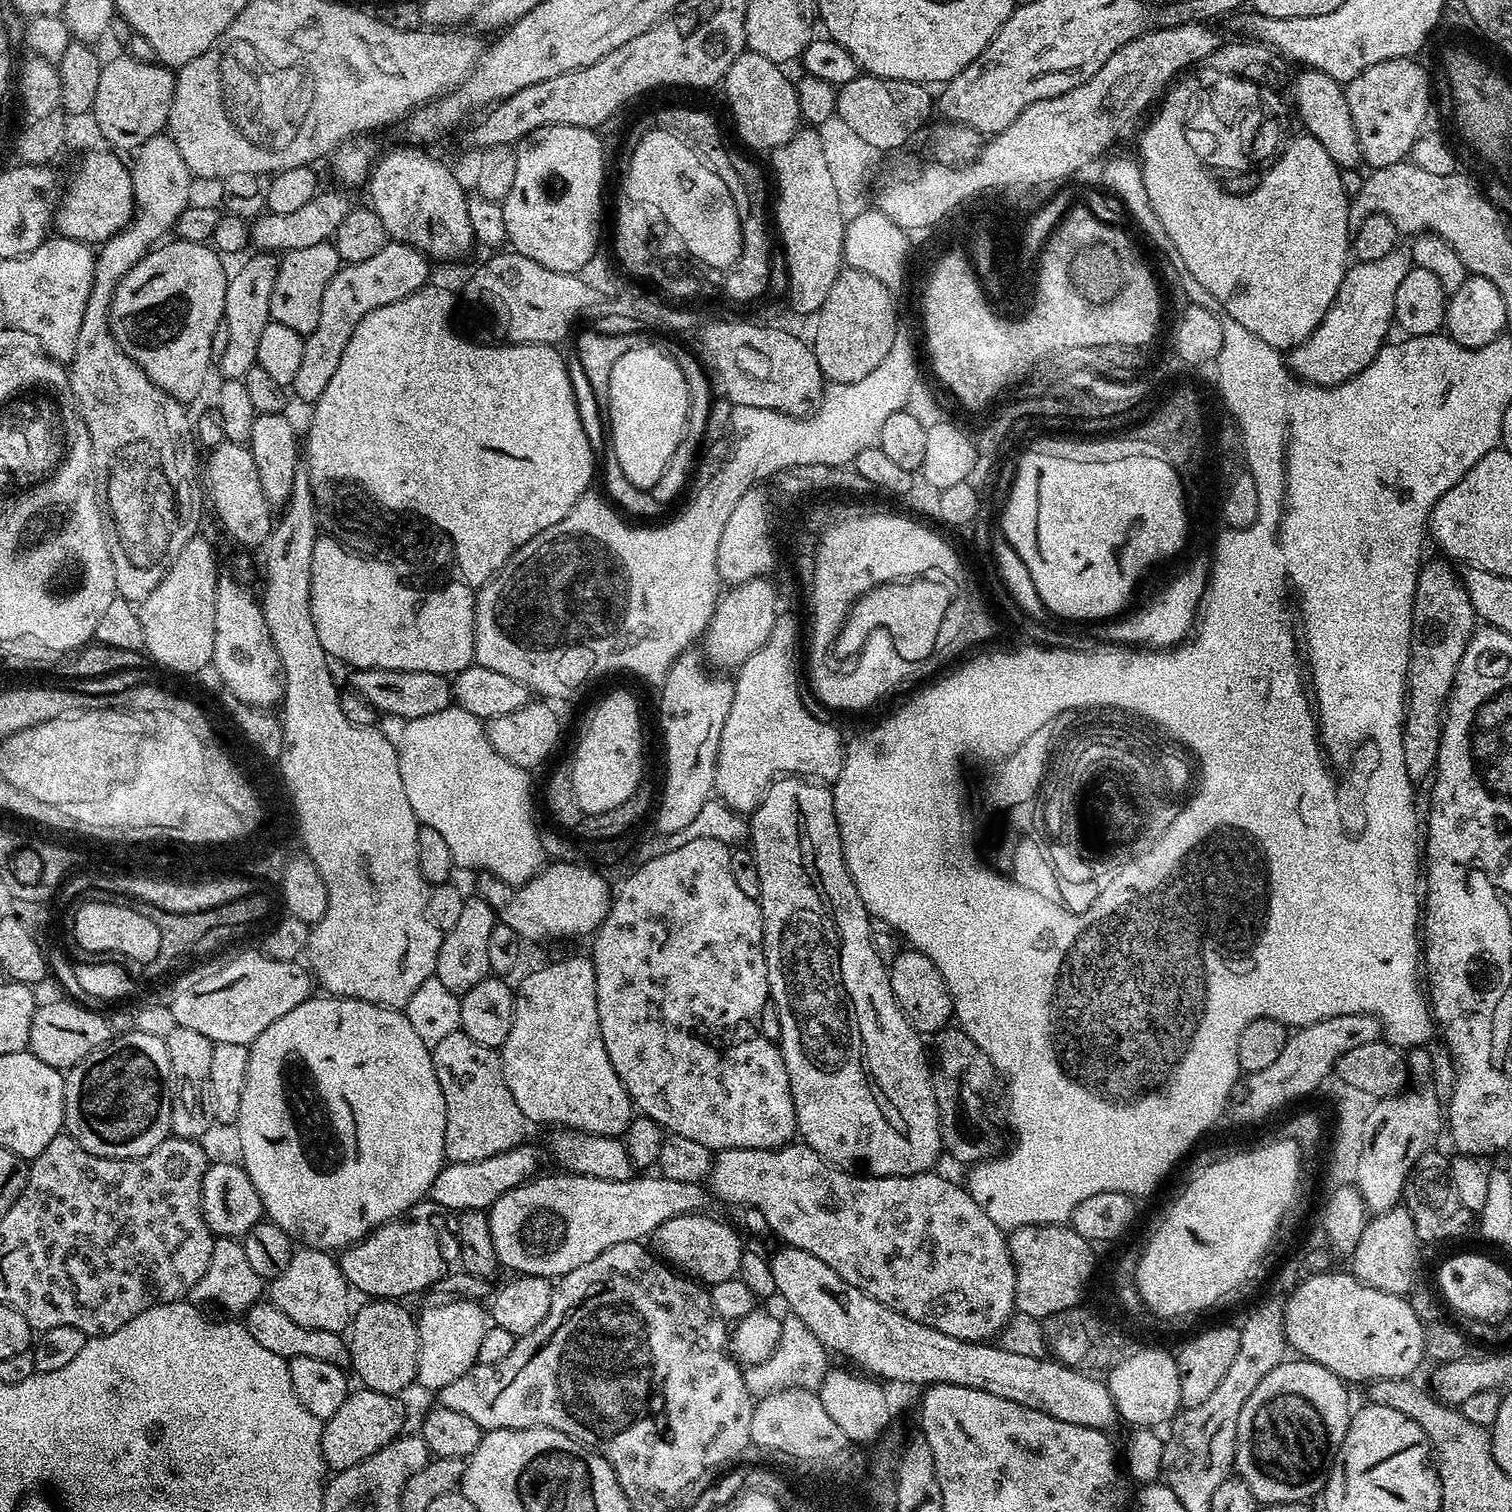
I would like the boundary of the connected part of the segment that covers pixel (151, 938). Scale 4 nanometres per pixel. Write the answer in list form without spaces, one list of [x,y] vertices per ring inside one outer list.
[[[87,902],[77,912],[72,912],[72,936],[76,939],[76,944],[81,948],[81,953],[87,954],[90,951],[114,950],[115,953],[126,954],[129,958],[134,958],[134,962],[148,964],[150,958],[158,958],[158,950],[162,946],[163,932],[160,932],[154,922],[141,914],[140,908],[136,906],[116,906],[108,902]]]

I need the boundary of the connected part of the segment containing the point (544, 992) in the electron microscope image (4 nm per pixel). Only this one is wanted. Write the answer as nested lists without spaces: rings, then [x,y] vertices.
[[[587,955],[568,956],[545,968],[536,968],[521,982],[520,988],[518,984],[514,995],[514,1022],[510,1026],[510,1034],[506,1034],[506,1042],[498,1051],[506,1086],[510,1086],[510,1094],[514,1094],[514,1102],[518,1102],[518,1110],[522,1110],[525,1121],[556,1124],[552,1126],[587,1132],[589,1136],[623,1137],[632,1126],[634,1105],[602,1042],[591,959]]]

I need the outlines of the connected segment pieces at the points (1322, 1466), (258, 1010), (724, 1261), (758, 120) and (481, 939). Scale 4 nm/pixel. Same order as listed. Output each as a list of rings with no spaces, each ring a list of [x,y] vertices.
[[[1303,1358],[1285,1359],[1283,1364],[1270,1370],[1262,1382],[1258,1382],[1254,1394],[1246,1398],[1242,1414],[1238,1414],[1234,1465],[1240,1479],[1246,1482],[1246,1486],[1250,1486],[1250,1494],[1254,1494],[1257,1505],[1299,1504],[1311,1501],[1311,1496],[1319,1497],[1323,1493],[1332,1464],[1346,1438],[1350,1419],[1348,1391],[1349,1385],[1326,1370],[1326,1366]]]
[[[263,951],[236,952],[233,956],[224,956],[221,960],[208,960],[197,968],[189,970],[185,976],[176,980],[172,988],[170,1006],[174,1010],[174,1018],[179,1027],[186,1030],[198,1030],[198,1034],[206,1034],[213,1044],[222,1042],[238,1042],[251,1046],[266,1030],[266,1026],[274,1026],[282,1014],[290,1014],[294,1006],[306,1002],[313,995],[314,977],[303,963],[294,960],[275,960],[265,956]]]
[[[689,1214],[670,1218],[656,1228],[650,1240],[651,1243],[656,1243],[655,1251],[673,1269],[711,1286],[731,1280],[741,1271],[742,1254],[746,1248],[745,1245],[740,1245],[740,1236],[730,1225],[704,1215],[708,1214]]]
[[[745,50],[741,56],[734,58],[730,70],[724,75],[722,89],[724,88],[724,96],[728,99],[728,108],[732,111],[732,120],[736,123],[736,132],[752,148],[771,150],[787,144],[801,123],[796,85],[791,79],[788,81],[784,71],[781,65],[774,63],[770,58],[762,58],[762,54]]]
[[[479,894],[469,895],[462,906],[462,915],[458,918],[454,930],[443,933],[438,962],[434,975],[441,980],[447,990],[457,994],[469,992],[478,982],[482,982],[490,972],[490,930],[498,922],[496,912]]]

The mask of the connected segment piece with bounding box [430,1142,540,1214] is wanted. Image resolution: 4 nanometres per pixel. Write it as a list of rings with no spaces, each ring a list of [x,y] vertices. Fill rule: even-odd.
[[[519,1144],[517,1148],[478,1162],[445,1163],[432,1183],[431,1203],[437,1204],[441,1210],[448,1211],[449,1208],[453,1214],[479,1212],[491,1208],[494,1201],[502,1198],[502,1194],[506,1194],[512,1188],[521,1187],[537,1175],[536,1167],[540,1164],[540,1156],[530,1144]]]

